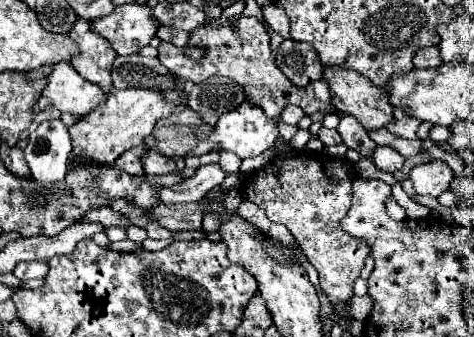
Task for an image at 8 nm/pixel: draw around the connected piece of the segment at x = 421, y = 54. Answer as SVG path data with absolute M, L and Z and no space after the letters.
M430 46L430 48L420 48L416 54L414 54L414 68L438 68L442 64L440 60L440 50L436 46Z

